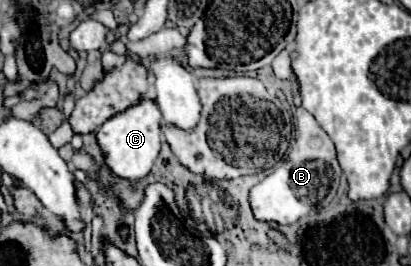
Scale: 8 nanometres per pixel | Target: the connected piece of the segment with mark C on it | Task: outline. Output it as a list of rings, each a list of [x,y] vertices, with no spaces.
[[[143,97],[139,103],[127,107],[125,111],[109,117],[101,129],[97,131],[97,141],[105,151],[105,163],[117,177],[125,177],[129,181],[139,181],[145,177],[161,149],[161,111],[157,103],[149,97]]]

